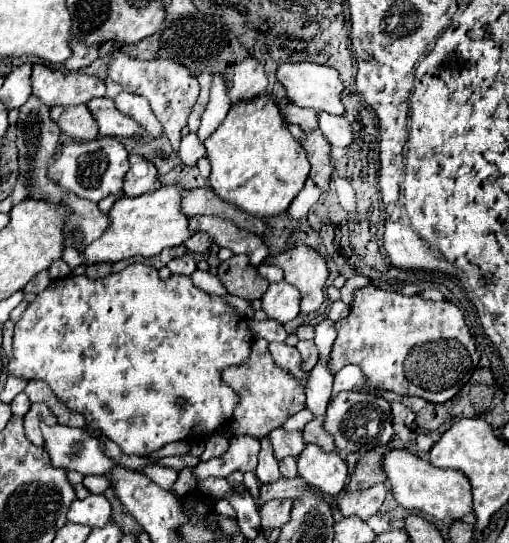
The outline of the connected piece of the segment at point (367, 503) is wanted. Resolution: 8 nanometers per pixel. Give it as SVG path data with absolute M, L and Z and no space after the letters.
M376 484L372 488L360 490L360 492L352 492L352 494L342 494L338 508L342 512L344 518L350 516L358 516L360 520L368 520L370 516L374 516L386 496L386 488L384 484Z

